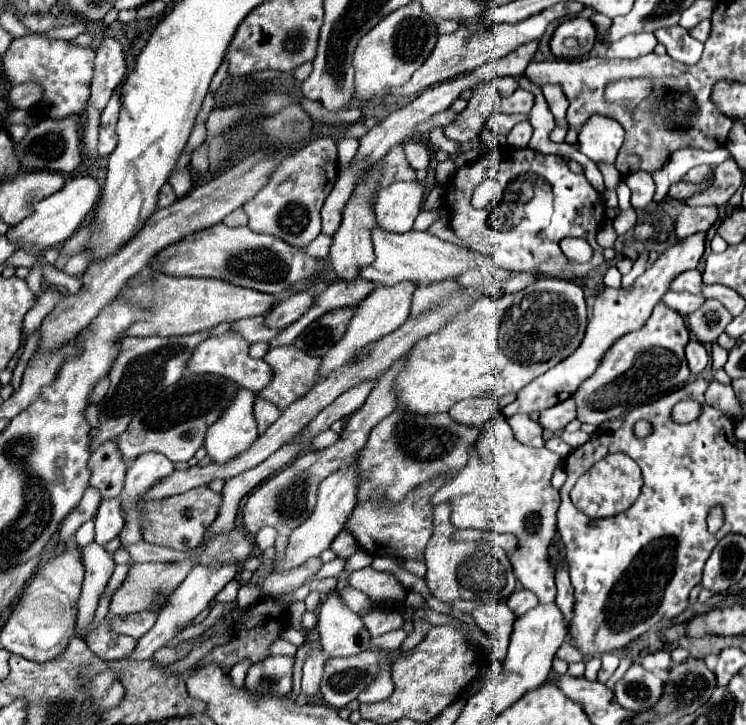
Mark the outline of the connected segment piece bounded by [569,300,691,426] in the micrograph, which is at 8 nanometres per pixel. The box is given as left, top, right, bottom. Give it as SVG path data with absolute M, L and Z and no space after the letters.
M661 300L647 324L637 332L621 336L621 340L601 358L597 374L589 376L589 380L569 398L577 404L577 420L599 426L603 420L621 418L637 404L647 404L683 386L691 378L683 352L687 342L689 328L685 326L685 318Z

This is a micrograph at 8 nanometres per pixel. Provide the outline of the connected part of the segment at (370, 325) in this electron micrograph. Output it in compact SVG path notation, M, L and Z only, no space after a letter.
M397 284L397 286L377 286L357 308L345 336L323 356L323 364L321 364L321 378L325 378L329 372L333 372L335 368L351 362L357 354L357 350L361 350L363 346L391 334L397 326L401 326L407 318L409 318L409 308L411 308L411 298L415 292L417 284Z

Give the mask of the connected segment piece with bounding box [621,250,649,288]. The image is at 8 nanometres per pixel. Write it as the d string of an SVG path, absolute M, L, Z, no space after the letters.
M644 250L641 253L639 253L638 258L633 263L631 271L627 275L622 276L621 281L622 288L628 288L629 284L633 284L633 282L635 282L635 280L641 274L643 274L643 272L645 272L646 261L648 260L648 257L649 257L649 250Z

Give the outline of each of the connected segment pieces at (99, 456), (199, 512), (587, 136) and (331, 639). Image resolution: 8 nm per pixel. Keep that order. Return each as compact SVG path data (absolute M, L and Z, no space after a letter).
M113 440L101 444L101 448L91 454L89 470L89 486L97 488L101 492L101 498L115 498L121 494L127 466Z
M207 486L193 488L185 494L169 496L163 500L153 500L145 504L145 522L143 522L143 540L173 550L191 550L203 542L207 528L217 518L221 508L221 496Z
M591 116L581 132L581 152L595 162L615 162L617 152L623 144L623 128L609 116Z
M337 592L329 594L317 610L317 630L325 656L355 656L369 650L371 636L361 616L351 612Z

